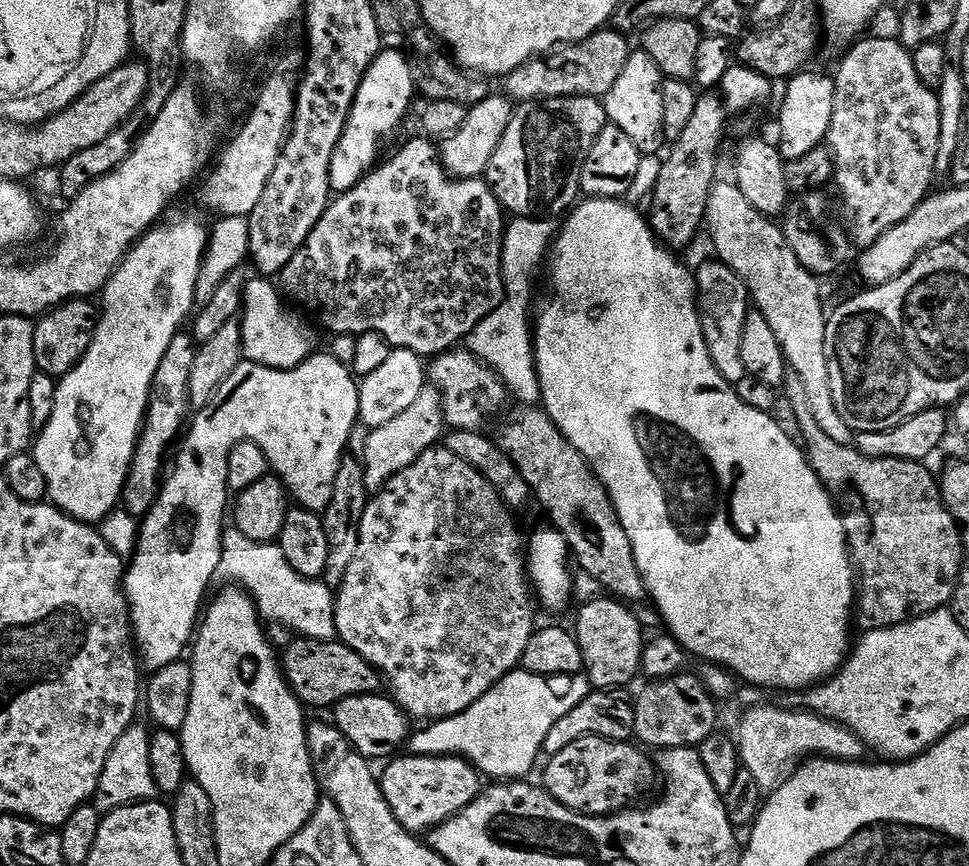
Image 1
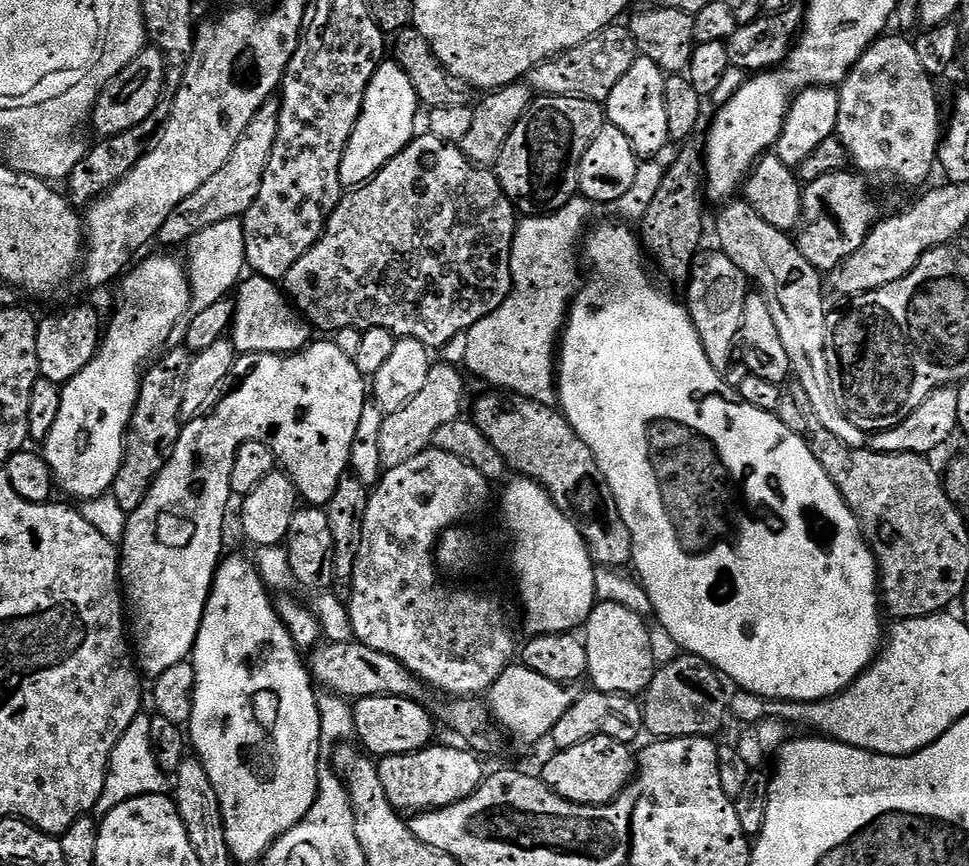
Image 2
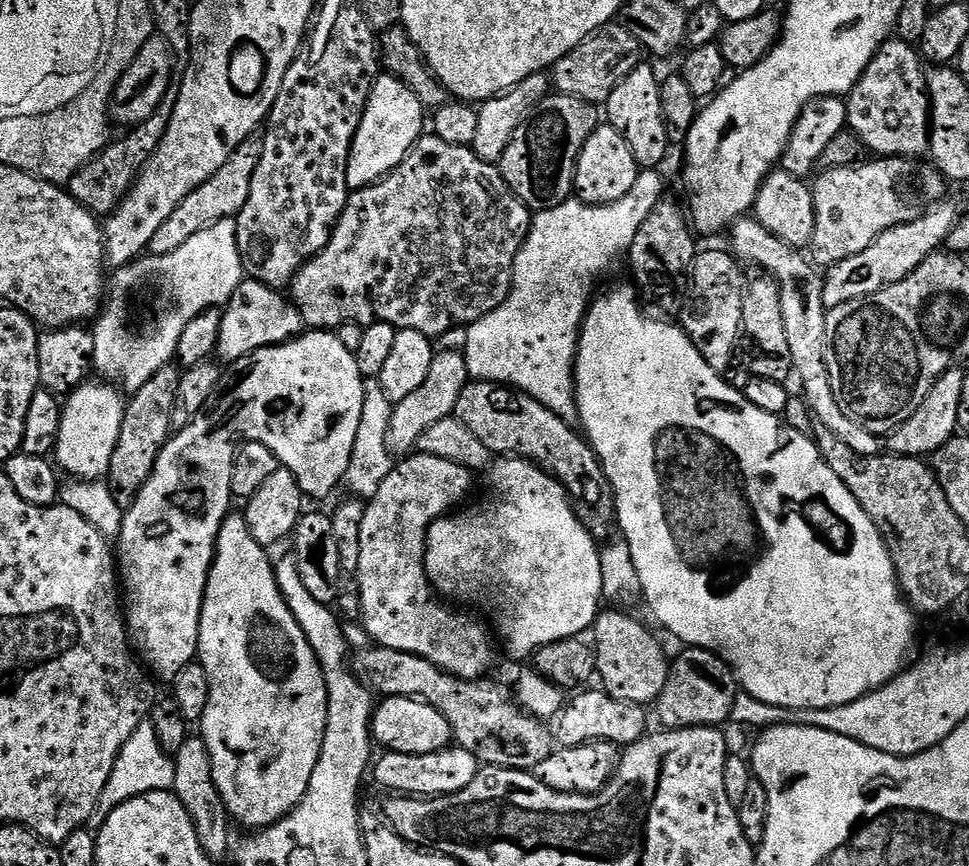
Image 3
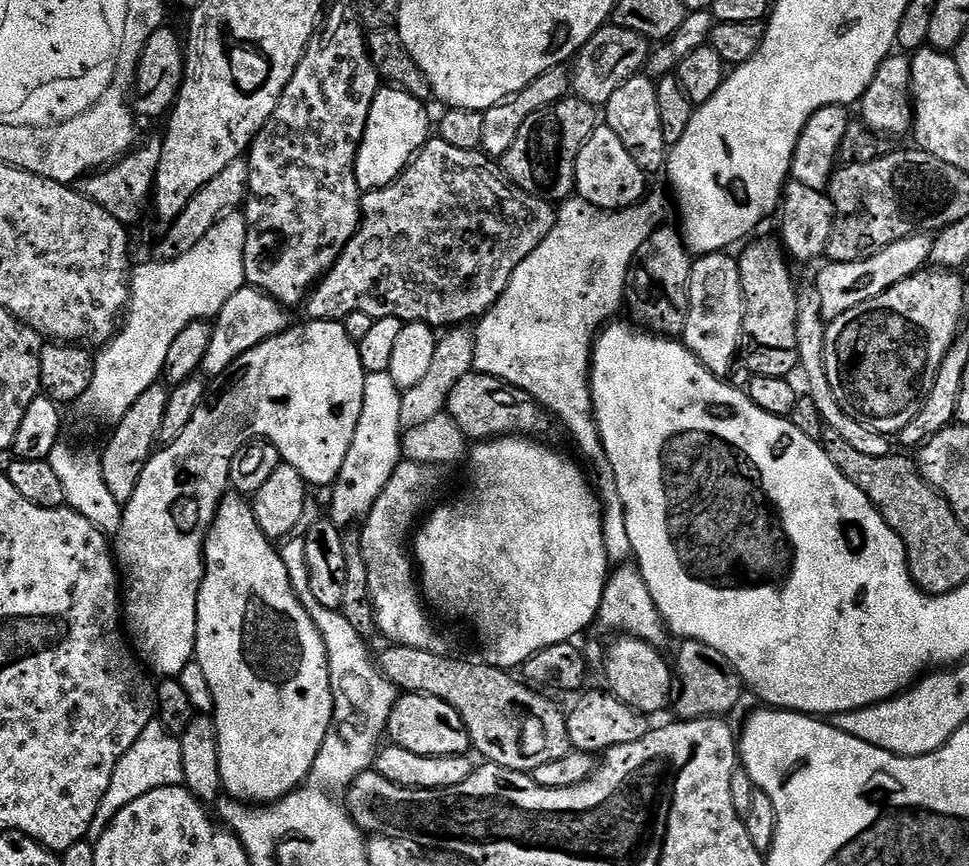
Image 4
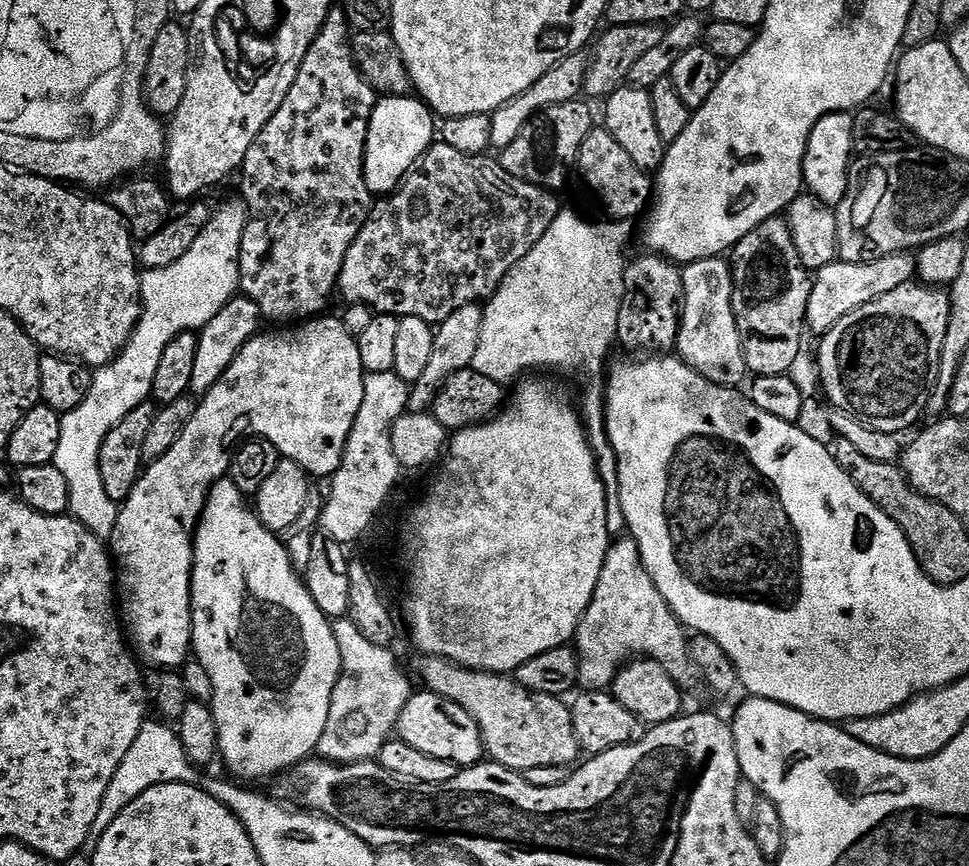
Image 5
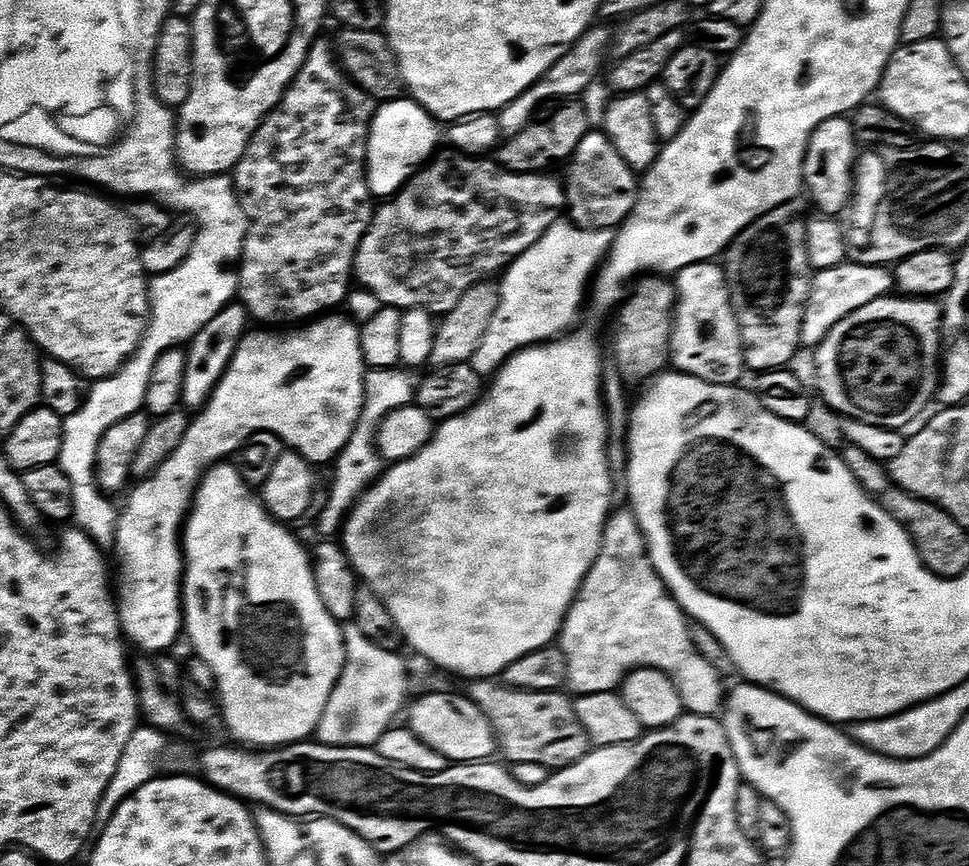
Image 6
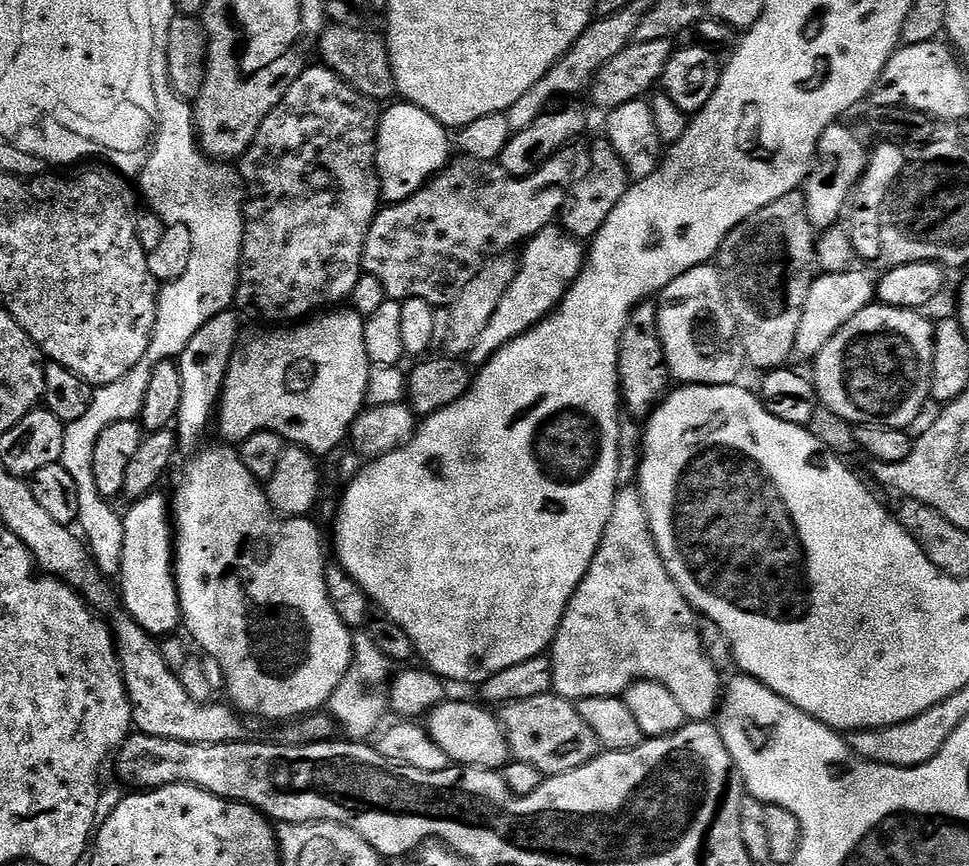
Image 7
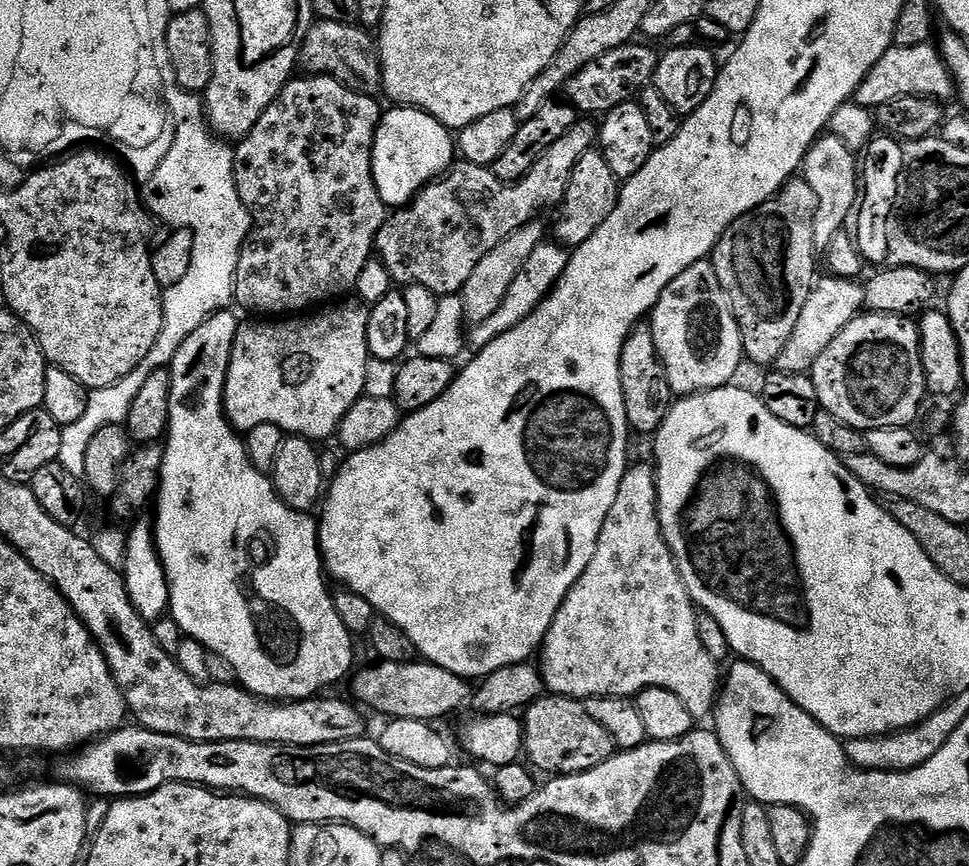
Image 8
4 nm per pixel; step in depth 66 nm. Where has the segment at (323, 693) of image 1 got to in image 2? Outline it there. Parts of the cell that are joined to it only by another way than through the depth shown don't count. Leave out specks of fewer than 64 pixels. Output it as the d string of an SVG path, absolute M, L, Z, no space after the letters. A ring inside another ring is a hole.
M351 640L345 644L324 642L313 647L311 652L312 680L321 689L328 688L324 690L341 698L357 700L362 697L394 696L423 701L425 694L428 694L427 687L412 672L406 670L397 659L372 650L359 641Z

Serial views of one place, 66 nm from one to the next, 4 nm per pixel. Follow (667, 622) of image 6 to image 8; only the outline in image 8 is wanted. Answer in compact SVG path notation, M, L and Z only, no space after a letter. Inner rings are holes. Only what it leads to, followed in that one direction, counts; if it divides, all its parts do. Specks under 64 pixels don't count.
M633 463L625 472L622 482L618 486L618 495L614 497L614 506L610 506L610 514L602 526L602 534L598 538L598 546L594 550L594 558L590 558L590 562L584 573L578 578L578 582L574 582L574 586L566 594L566 598L544 639L542 655L539 657L538 664L544 673L545 689L551 695L573 697L583 702L594 696L635 698L648 688L661 688L678 694L678 698L682 698L682 702L686 702L686 710L690 710L692 717L711 717L718 703L718 689L722 684L722 672L716 669L719 668L718 662L714 658L710 658L710 654L704 648L704 643L700 637L700 627L696 621L697 615L698 609L693 604L690 594L682 582L680 571L674 562L672 551L662 532L658 510L656 509L656 473L649 465L647 468L644 464Z

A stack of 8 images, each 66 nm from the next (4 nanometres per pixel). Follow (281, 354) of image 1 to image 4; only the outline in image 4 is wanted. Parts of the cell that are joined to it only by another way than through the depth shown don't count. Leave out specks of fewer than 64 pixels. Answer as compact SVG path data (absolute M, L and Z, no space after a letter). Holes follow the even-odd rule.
M251 286L240 288L238 294L234 294L234 298L230 298L230 302L226 302L226 306L222 306L220 313L214 317L212 337L202 365L203 375L211 378L223 376L238 357L246 354L246 350L254 350L254 346L266 342L266 338L283 332L290 324L284 312L287 312L285 305L270 299L265 292Z

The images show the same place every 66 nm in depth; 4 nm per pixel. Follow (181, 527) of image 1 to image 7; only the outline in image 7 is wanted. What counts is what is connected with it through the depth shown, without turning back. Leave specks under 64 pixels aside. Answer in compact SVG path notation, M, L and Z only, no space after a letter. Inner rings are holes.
M328 310L323 314L313 315L295 326L268 326L265 332L248 332L239 337L237 346L232 351L232 361L228 364L228 373L224 379L224 386L218 401L218 424L220 420L220 436L224 440L239 442L250 438L255 432L273 432L281 436L289 445L297 448L305 448L307 452L323 458L327 452L332 452L340 443L349 439L352 423L360 413L364 411L367 401L367 382L370 365L366 354L366 338L364 337L365 317L355 310L348 312L336 312L340 310ZM163 491L151 492L149 496L135 501L129 512L123 513L124 541L122 542L122 566L118 577L118 600L123 611L127 612L142 630L154 638L163 638L177 631L182 624L180 614L180 596L176 593L174 575L174 528L170 523L170 500L163 496Z

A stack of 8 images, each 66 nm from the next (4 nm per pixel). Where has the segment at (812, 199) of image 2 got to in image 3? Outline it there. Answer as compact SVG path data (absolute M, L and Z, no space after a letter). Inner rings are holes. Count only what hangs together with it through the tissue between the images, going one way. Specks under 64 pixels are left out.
M889 156L872 158L869 161L869 164L857 162L847 168L824 168L815 177L816 184L813 183L811 189L816 217L810 253L812 252L811 259L817 265L831 266L846 258L854 258L854 254L862 254L862 250L869 248L878 237L889 232L891 228L914 222L933 204L941 203L945 199L944 191L950 187L949 181L941 174L939 168L931 163L920 164L924 162L916 158Z

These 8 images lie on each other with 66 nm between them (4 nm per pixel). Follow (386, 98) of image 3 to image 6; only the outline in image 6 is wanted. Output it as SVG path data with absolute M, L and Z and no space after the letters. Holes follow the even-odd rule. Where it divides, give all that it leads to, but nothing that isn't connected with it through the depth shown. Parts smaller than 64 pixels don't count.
M411 98L389 100L381 103L376 109L376 116L368 129L368 185L373 197L391 198L437 155L436 143L442 140L437 121L432 115Z

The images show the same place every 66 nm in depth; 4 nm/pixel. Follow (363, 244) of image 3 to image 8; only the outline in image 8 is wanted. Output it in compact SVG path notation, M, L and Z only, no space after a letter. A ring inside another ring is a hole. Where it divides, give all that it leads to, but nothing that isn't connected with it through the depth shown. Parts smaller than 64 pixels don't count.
M580 118L574 126L564 128L561 136L541 156L537 155L533 159L520 181L517 179L515 182L505 183L491 167L456 162L443 176L421 188L411 204L393 211L385 220L382 230L378 230L374 249L393 281L400 286L421 284L441 298L463 293L466 278L470 278L474 266L478 266L478 262L482 262L482 258L486 258L486 254L490 254L490 250L494 250L498 242L510 238L510 234L537 219L543 208L548 208L551 204L552 207L559 205L564 199L570 174L574 174L574 166L578 166L582 154L593 151L598 144L597 125L592 125L588 120L591 119Z

